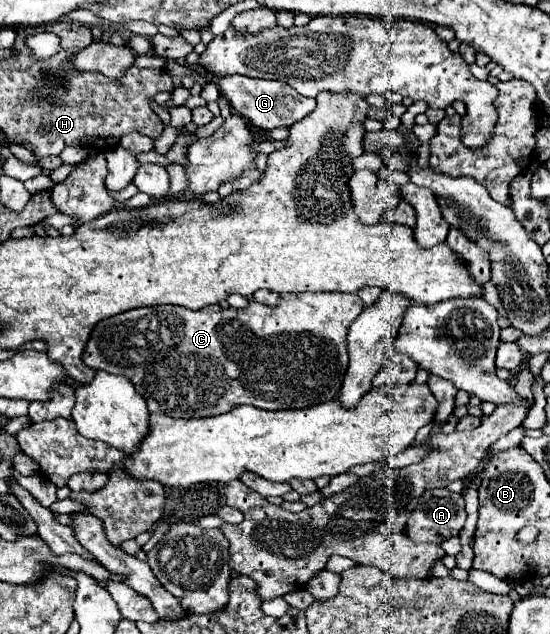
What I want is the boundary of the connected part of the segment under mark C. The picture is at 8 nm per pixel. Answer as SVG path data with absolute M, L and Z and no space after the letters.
M285 293L279 297L279 303L275 307L263 305L259 301L249 301L245 309L233 309L233 307L221 307L221 305L209 305L205 309L185 309L185 307L175 307L175 305L157 305L157 307L139 307L139 309L129 309L125 313L113 315L105 321L99 321L89 337L89 343L81 355L83 363L91 369L101 369L113 375L123 375L127 377L135 389L143 395L147 401L147 407L151 413L165 413L169 417L211 417L211 415L221 415L231 411L237 405L253 405L259 409L303 409L311 407L317 403L331 401L339 395L343 375L347 371L347 329L353 323L353 319L363 311L363 303L355 293Z

